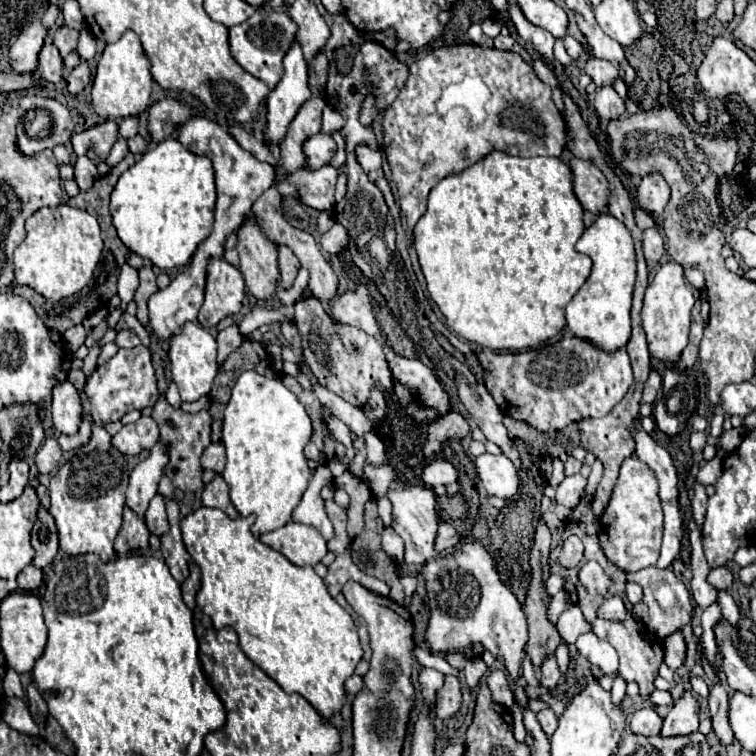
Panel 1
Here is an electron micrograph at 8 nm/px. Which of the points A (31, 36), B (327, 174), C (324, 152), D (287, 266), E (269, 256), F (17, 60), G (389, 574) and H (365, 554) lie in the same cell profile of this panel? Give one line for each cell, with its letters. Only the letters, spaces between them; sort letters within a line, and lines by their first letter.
A F
B
C
D
E
G H

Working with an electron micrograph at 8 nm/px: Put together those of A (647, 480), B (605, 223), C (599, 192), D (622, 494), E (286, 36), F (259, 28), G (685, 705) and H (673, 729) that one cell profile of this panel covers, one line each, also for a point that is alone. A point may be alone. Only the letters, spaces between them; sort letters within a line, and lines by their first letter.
A D
B
C
E F
G H

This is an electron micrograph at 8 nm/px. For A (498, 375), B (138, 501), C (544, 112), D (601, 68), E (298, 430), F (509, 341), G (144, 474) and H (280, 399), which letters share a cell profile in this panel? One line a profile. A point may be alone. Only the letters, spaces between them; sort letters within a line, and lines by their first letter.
A
B G
C
D
E H
F

